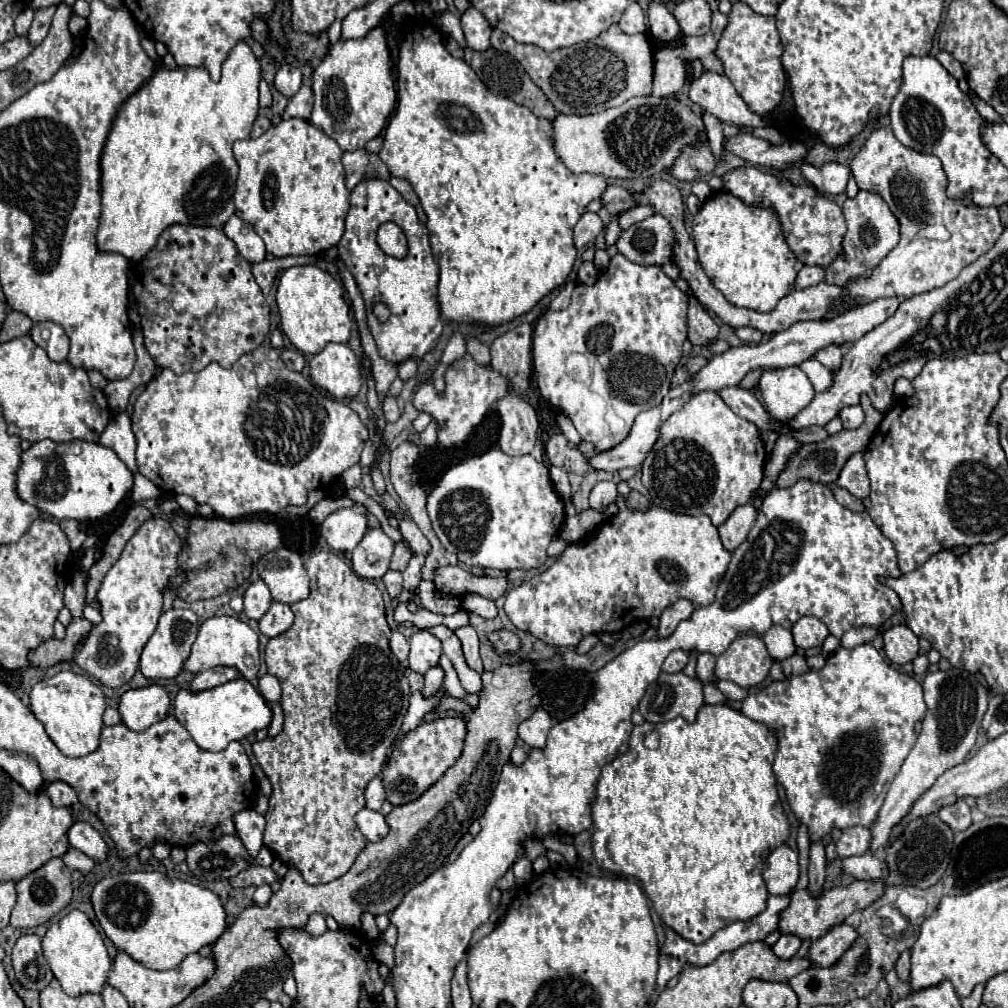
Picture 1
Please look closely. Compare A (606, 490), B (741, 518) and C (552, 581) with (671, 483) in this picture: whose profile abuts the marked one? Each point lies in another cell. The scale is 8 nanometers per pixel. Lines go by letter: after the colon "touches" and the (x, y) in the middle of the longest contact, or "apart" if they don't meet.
A: apart
B: touches (733, 511)
C: touches (686, 513)

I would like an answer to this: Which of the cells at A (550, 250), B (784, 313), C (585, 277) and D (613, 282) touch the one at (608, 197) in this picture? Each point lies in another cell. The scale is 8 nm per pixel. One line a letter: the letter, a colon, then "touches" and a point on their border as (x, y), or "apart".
A: touches (603, 191)
B: touches (634, 199)
C: apart
D: apart

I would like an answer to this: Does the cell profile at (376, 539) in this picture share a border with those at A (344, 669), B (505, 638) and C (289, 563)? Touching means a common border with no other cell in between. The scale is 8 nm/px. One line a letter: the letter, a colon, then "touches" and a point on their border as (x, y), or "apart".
A: touches (359, 575)
B: apart
C: apart

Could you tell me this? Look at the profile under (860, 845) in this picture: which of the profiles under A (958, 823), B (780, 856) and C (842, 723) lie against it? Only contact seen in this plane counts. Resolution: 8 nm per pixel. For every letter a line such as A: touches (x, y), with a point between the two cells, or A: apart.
A: apart
B: apart
C: touches (855, 825)

